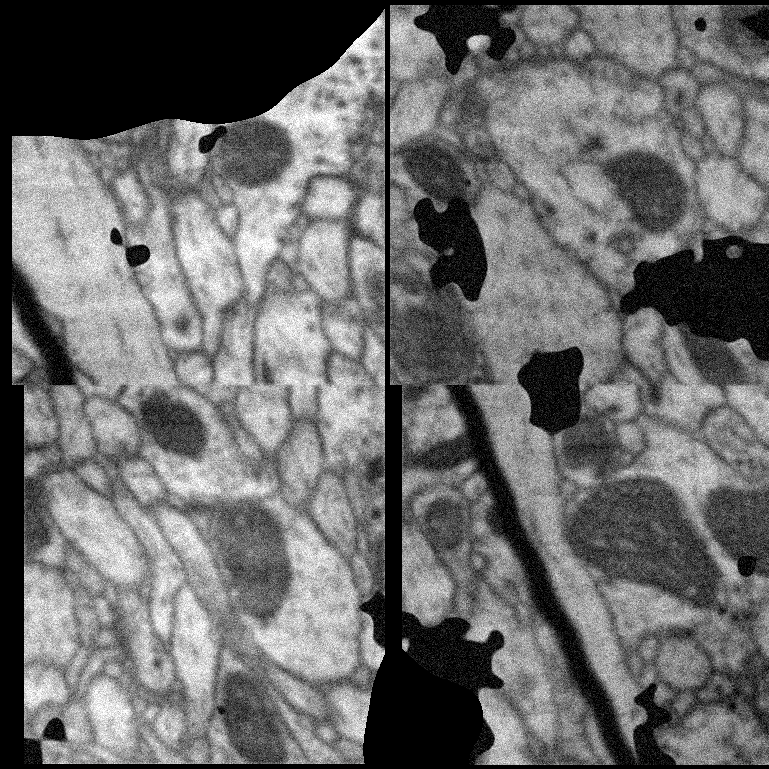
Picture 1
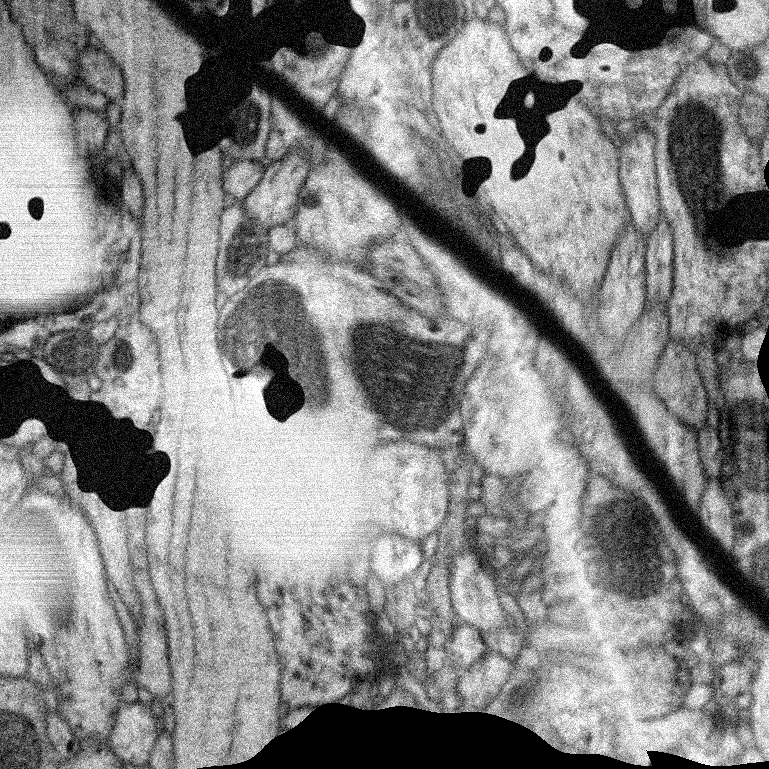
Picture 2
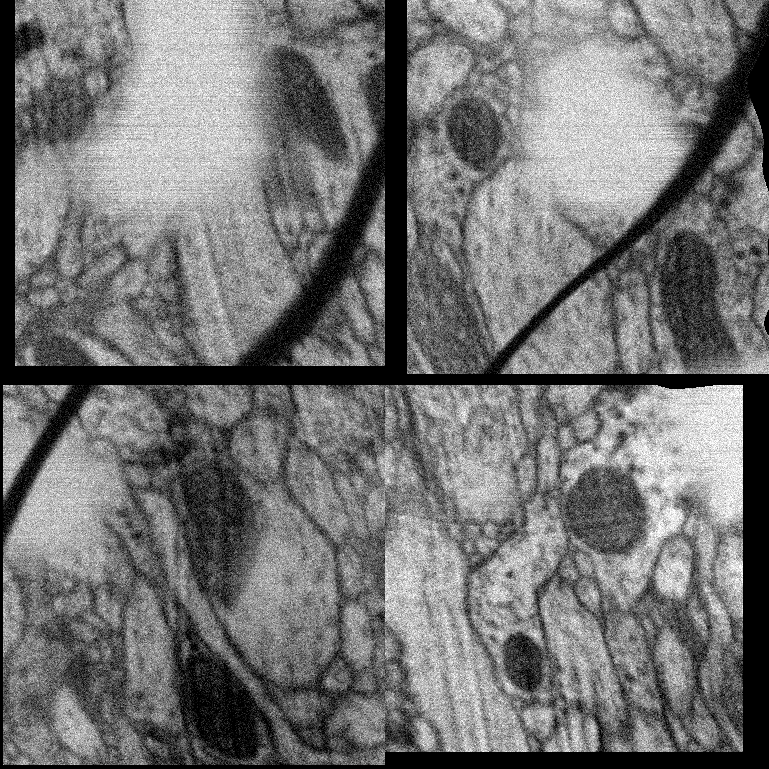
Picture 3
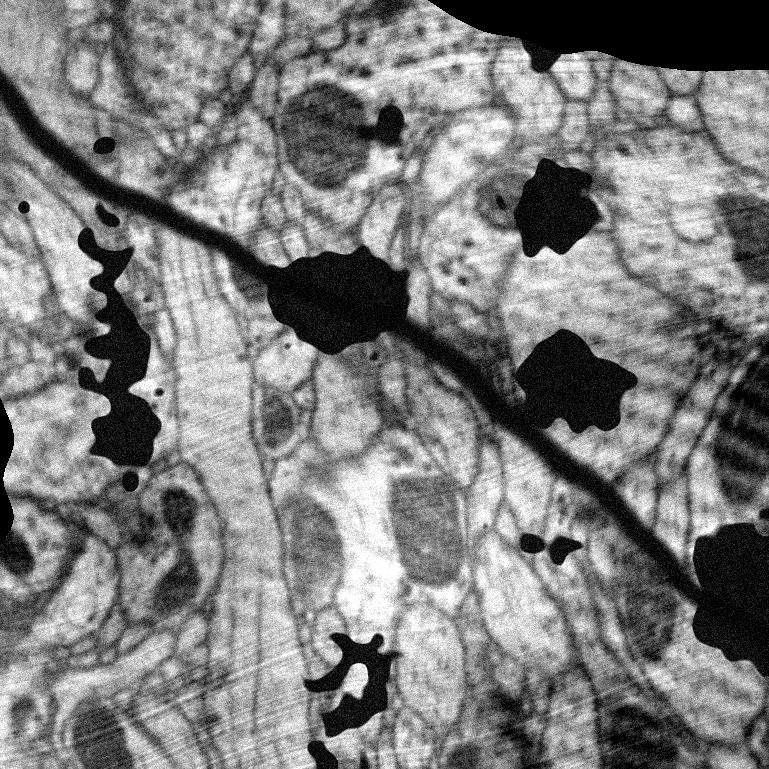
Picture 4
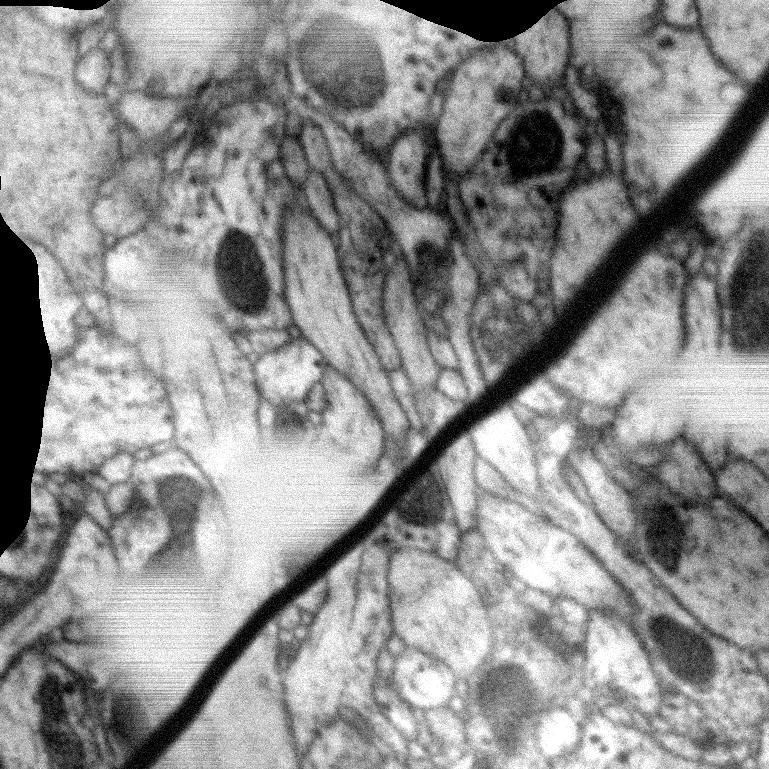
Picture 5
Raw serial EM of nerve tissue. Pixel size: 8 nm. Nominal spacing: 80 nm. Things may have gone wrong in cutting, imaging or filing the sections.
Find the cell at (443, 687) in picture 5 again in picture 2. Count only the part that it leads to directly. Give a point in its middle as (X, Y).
(393, 558)

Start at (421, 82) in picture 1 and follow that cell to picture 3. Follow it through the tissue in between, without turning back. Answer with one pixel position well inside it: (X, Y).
(434, 70)

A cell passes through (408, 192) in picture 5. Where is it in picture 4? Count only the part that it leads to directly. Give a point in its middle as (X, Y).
(375, 229)

